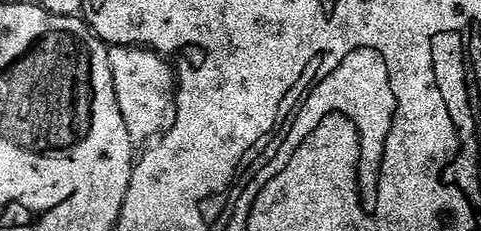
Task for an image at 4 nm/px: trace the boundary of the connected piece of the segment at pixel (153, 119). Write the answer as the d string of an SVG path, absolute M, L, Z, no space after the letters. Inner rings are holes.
M113 46L108 51L108 59L110 60L110 72L114 80L118 108L122 112L122 120L126 120L126 132L130 132L133 143L151 143L165 129L166 119L174 106L176 76L173 63L164 55L157 54L154 50L146 50L143 46Z

